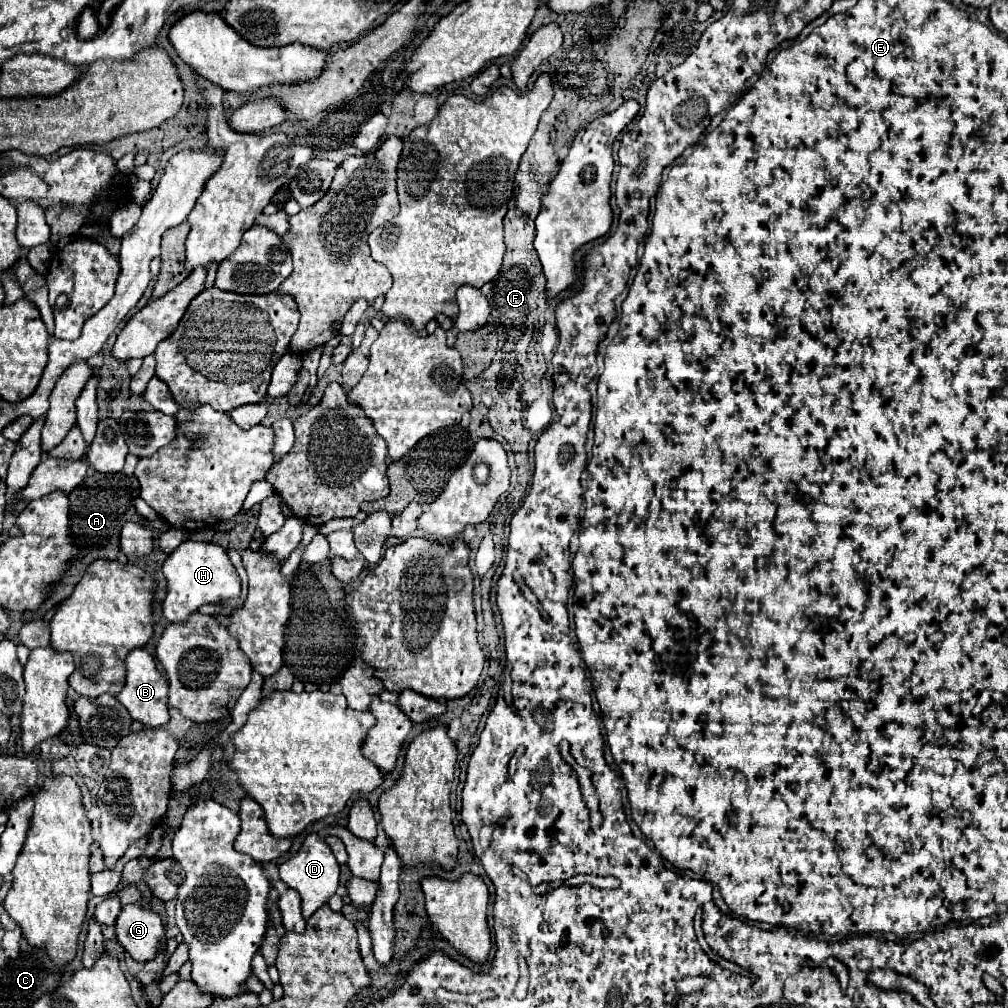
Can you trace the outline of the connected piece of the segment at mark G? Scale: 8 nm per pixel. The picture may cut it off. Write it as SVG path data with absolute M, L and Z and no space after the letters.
M125 905L115 925L117 941L123 949L139 963L157 957L165 927L155 911L143 909L139 905Z

